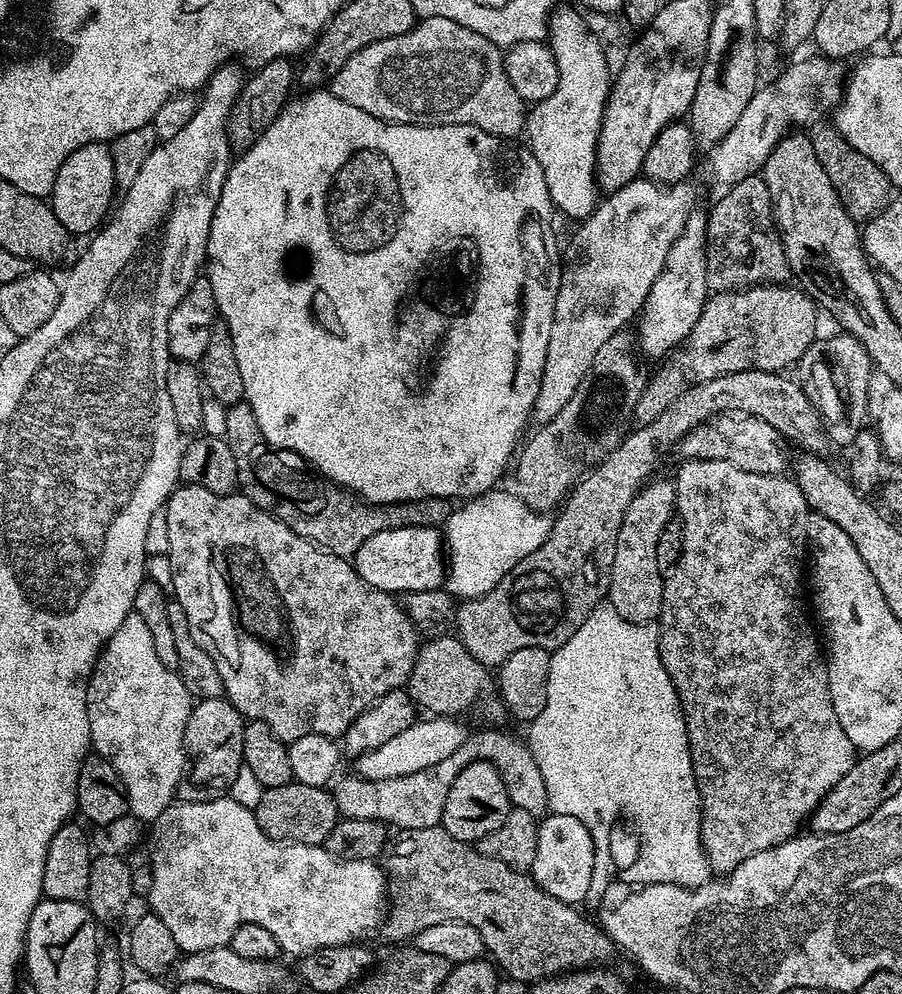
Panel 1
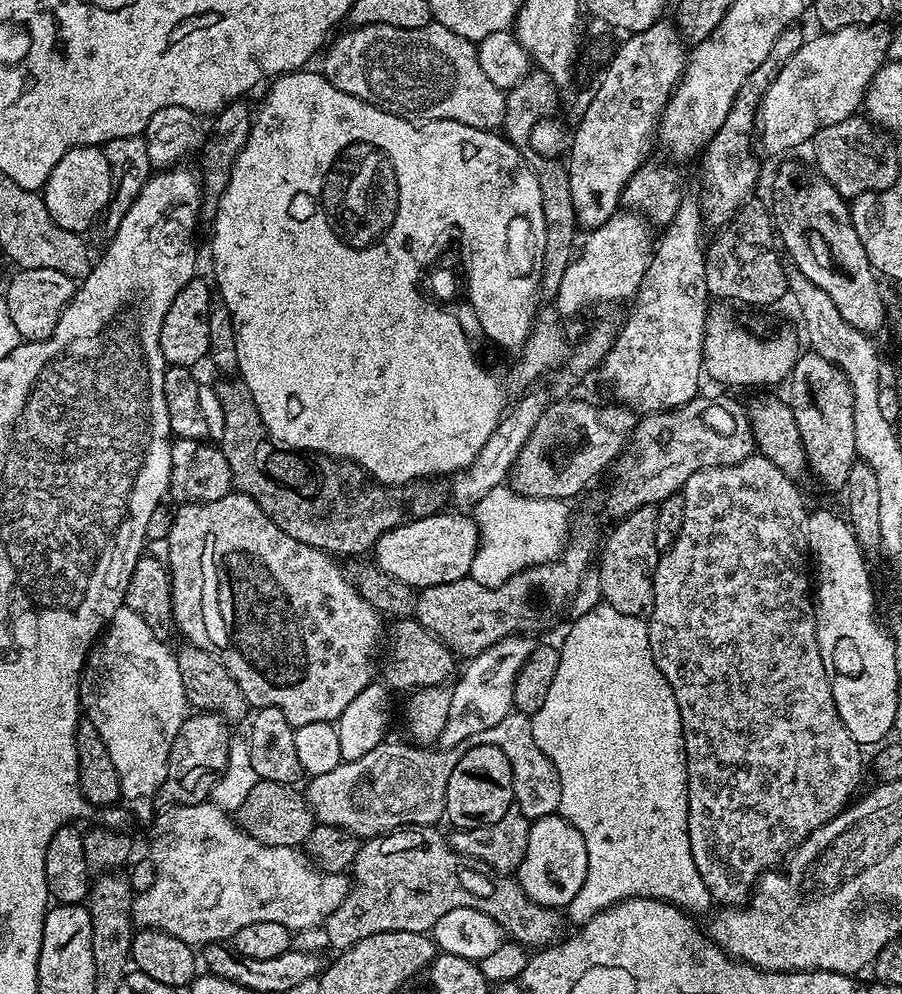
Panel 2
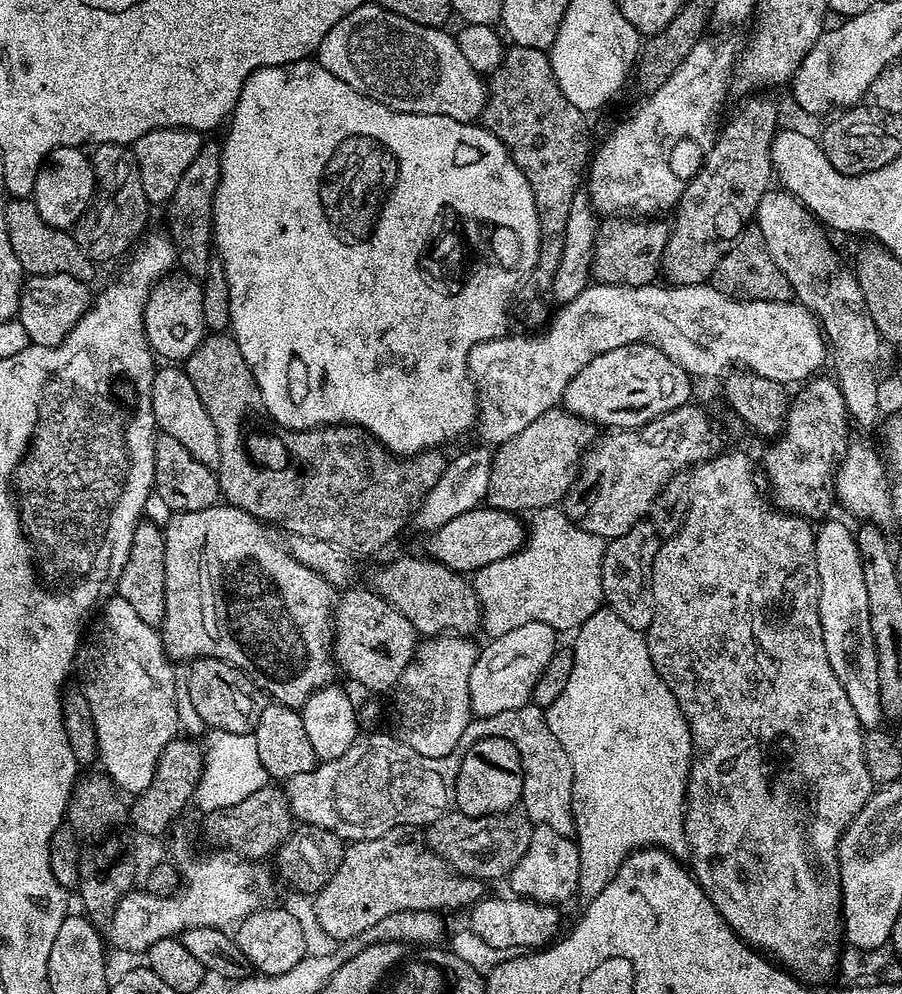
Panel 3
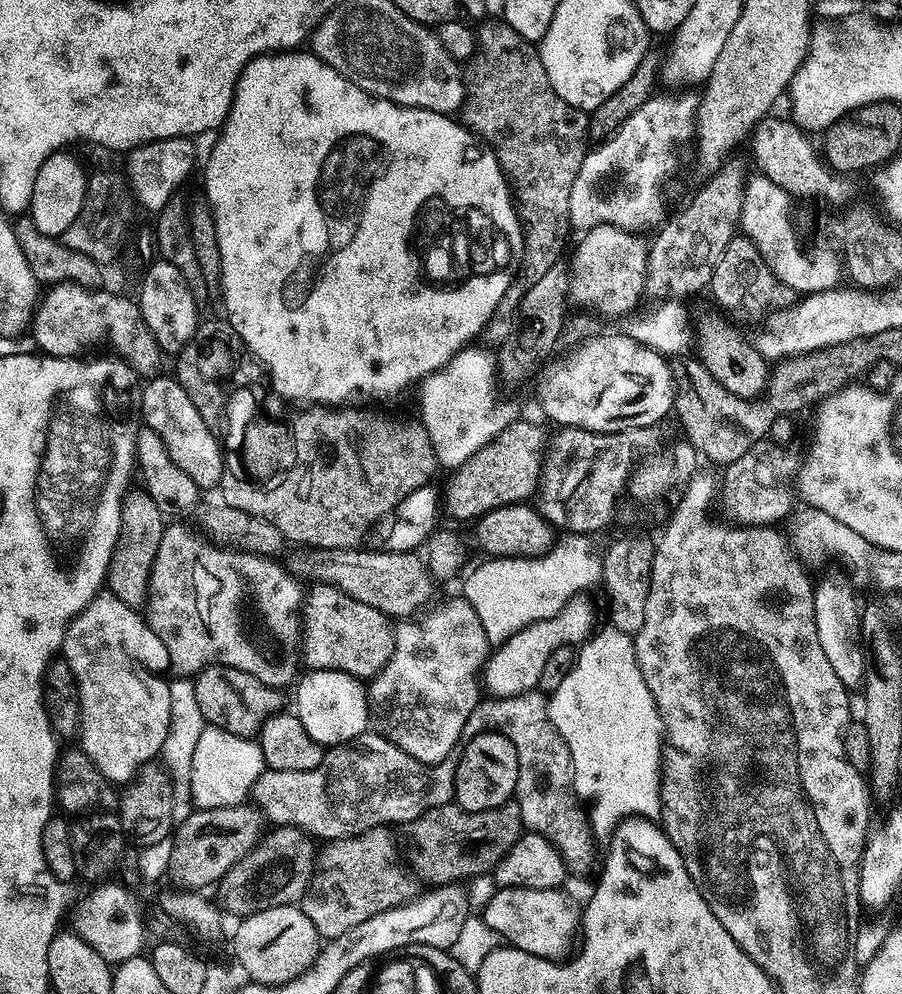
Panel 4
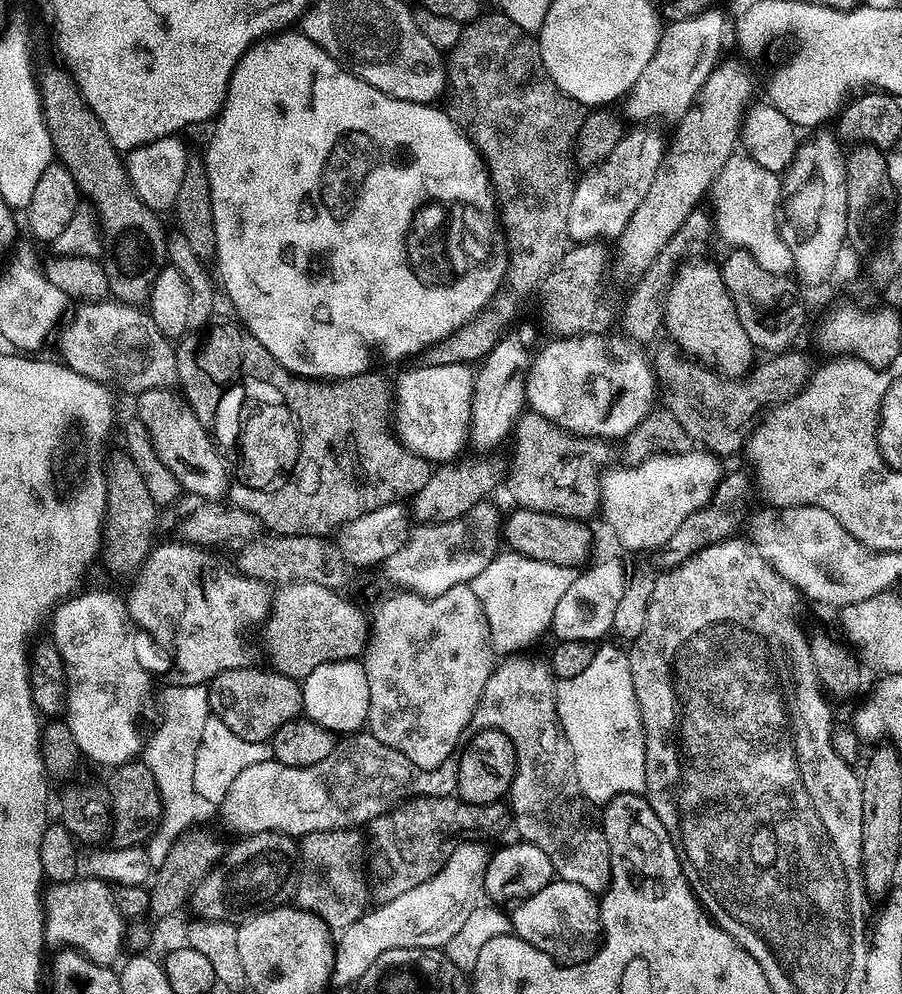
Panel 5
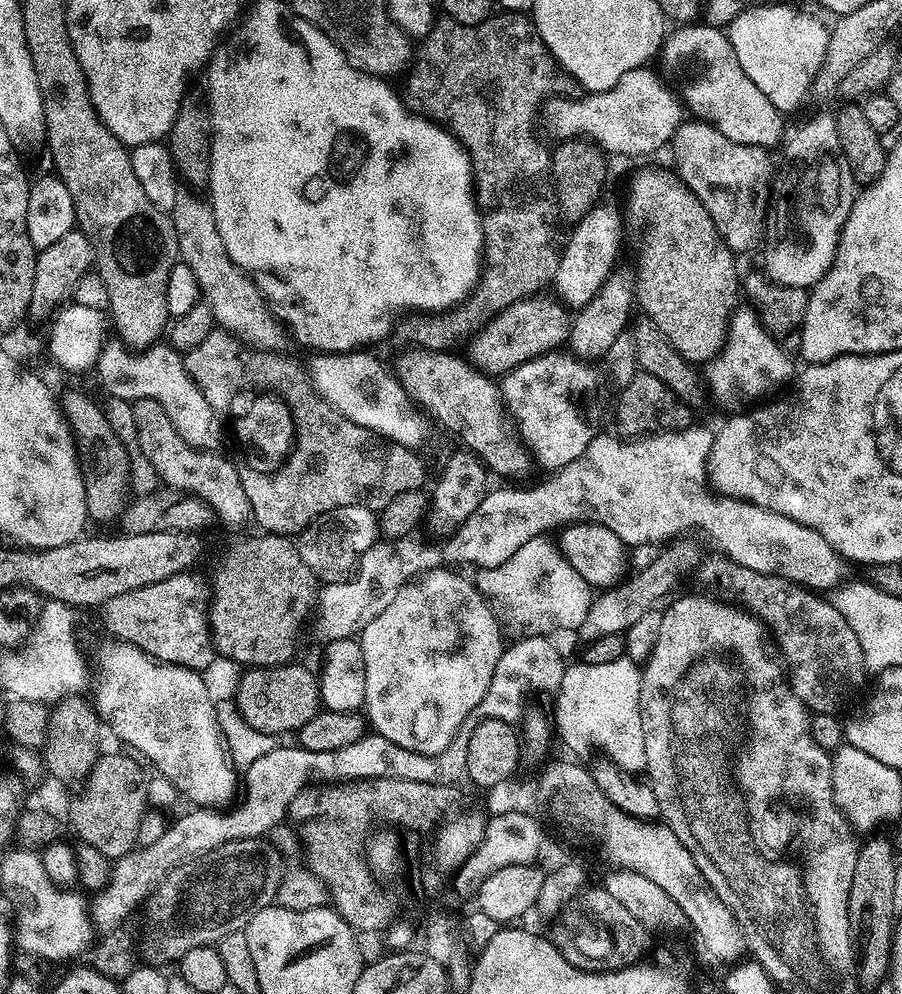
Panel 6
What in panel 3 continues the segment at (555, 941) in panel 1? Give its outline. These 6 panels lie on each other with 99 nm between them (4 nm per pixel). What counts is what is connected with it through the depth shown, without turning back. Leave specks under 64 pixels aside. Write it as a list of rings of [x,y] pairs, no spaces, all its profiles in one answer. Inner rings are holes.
[[[395,828],[386,834],[382,834],[378,838],[370,838],[369,840],[354,840],[351,841],[344,849],[344,857],[338,866],[338,870],[334,870],[334,874],[330,878],[330,882],[326,882],[326,886],[322,886],[320,892],[315,893],[314,900],[316,905],[313,906],[312,912],[316,915],[316,924],[329,936],[330,939],[336,940],[335,942],[343,942],[346,940],[355,940],[359,938],[366,930],[373,928],[382,922],[382,918],[390,918],[390,914],[398,914],[399,912],[439,912],[443,913],[444,908],[464,908],[476,903],[485,895],[484,888],[486,888],[485,881],[475,880],[470,876],[464,876],[461,872],[453,872],[449,868],[448,863],[442,858],[438,858],[438,854],[434,854],[428,849],[427,843],[422,839],[421,833],[413,830],[412,828]]]

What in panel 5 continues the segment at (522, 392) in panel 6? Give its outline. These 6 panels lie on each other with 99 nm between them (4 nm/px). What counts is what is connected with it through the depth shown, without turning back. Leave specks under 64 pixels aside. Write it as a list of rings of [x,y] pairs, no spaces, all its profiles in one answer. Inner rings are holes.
[[[589,334],[586,336],[562,336],[559,338],[549,339],[549,344],[539,353],[533,355],[532,364],[528,368],[528,381],[526,382],[526,394],[524,399],[527,407],[533,412],[542,414],[542,418],[546,418],[550,423],[563,428],[565,432],[573,436],[583,436],[587,438],[599,438],[605,442],[612,442],[612,439],[623,438],[630,434],[630,430],[634,430],[634,426],[638,426],[638,422],[642,422],[642,418],[646,418],[646,414],[652,411],[654,401],[652,399],[658,396],[658,385],[652,370],[651,363],[643,356],[641,349],[637,345],[629,342],[623,335],[617,336],[600,336],[601,334]]]

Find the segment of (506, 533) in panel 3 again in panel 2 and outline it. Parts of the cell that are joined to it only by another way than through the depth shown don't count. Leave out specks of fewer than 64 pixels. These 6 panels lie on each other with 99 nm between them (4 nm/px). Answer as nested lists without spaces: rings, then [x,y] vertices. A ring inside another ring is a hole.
[[[445,510],[426,518],[411,519],[407,524],[400,524],[394,530],[382,534],[382,538],[378,538],[374,549],[375,564],[386,574],[398,578],[398,582],[409,584],[415,590],[465,579],[471,573],[474,554],[480,549],[482,533],[480,525],[471,515],[460,510],[452,511],[456,512]]]

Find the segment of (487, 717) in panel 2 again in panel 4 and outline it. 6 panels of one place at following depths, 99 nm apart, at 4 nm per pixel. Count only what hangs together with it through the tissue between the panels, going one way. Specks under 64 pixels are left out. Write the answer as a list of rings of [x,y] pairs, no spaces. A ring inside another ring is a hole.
[[[577,594],[562,606],[558,614],[546,618],[542,622],[534,622],[518,634],[511,636],[506,643],[499,645],[489,655],[488,663],[482,669],[482,684],[488,688],[493,697],[517,696],[522,692],[535,689],[542,678],[542,670],[546,670],[546,658],[554,654],[554,650],[569,646],[579,646],[593,635],[596,624],[596,608],[588,594]]]

